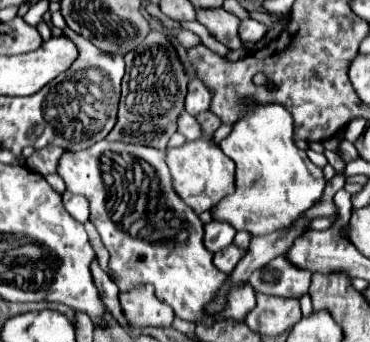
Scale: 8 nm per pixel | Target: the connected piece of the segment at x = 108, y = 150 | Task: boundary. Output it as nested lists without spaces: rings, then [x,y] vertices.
[[[107,139],[95,143],[85,151],[65,151],[57,173],[63,177],[67,191],[87,197],[91,205],[89,221],[97,227],[103,245],[107,247],[111,259],[109,269],[113,271],[113,281],[119,291],[131,291],[143,283],[155,285],[155,295],[173,307],[175,315],[201,325],[213,325],[215,317],[207,317],[203,307],[215,297],[219,285],[227,279],[225,273],[215,269],[213,255],[203,245],[203,223],[199,215],[187,207],[181,197],[171,189],[171,175],[165,163],[165,151],[131,145],[131,143],[111,143]]]

